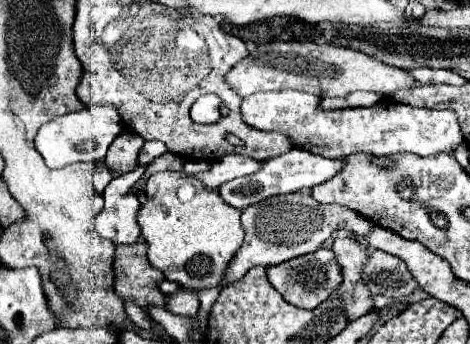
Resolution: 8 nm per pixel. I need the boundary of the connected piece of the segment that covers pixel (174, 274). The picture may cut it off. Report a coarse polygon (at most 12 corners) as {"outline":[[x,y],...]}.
{"outline":[[262,161],[200,177],[154,173],[138,213],[150,263],[188,291],[218,287],[244,241],[218,185]]}

